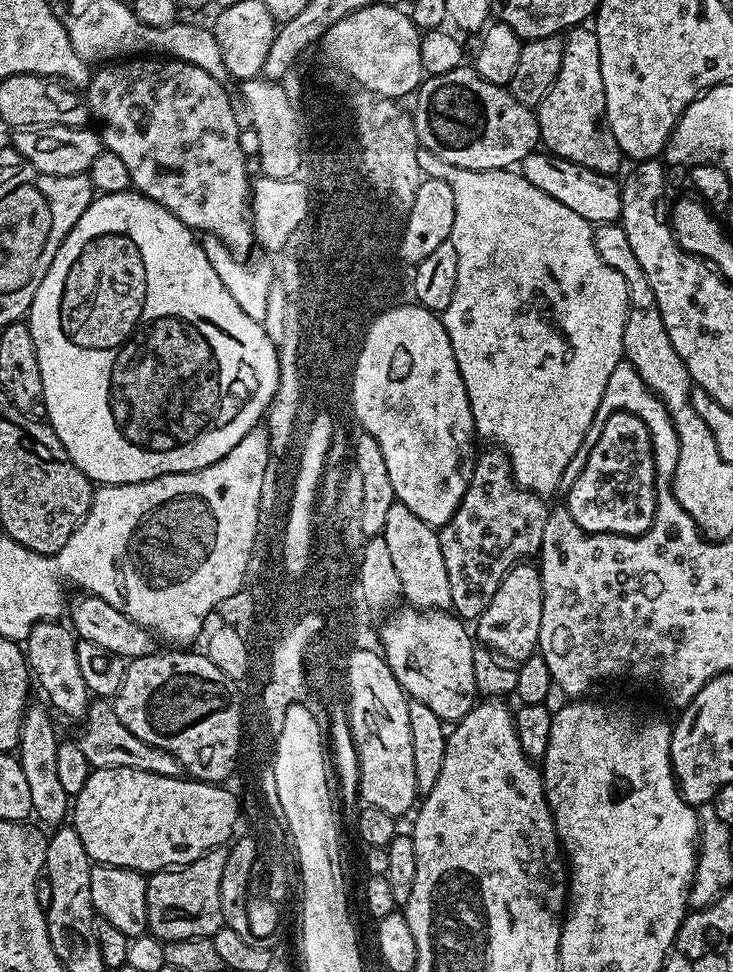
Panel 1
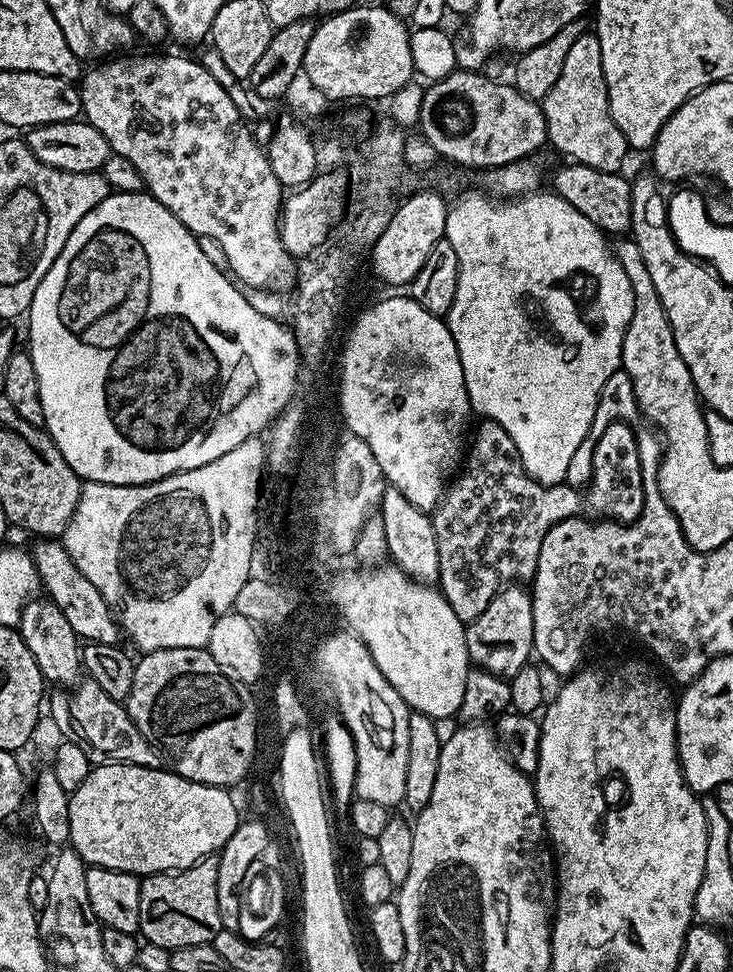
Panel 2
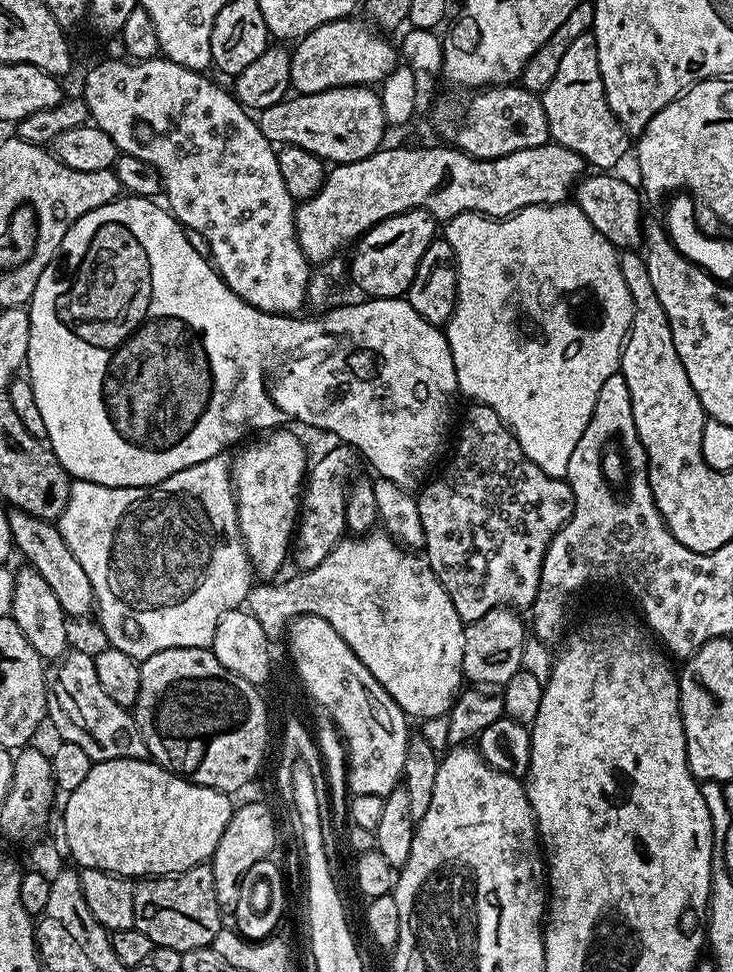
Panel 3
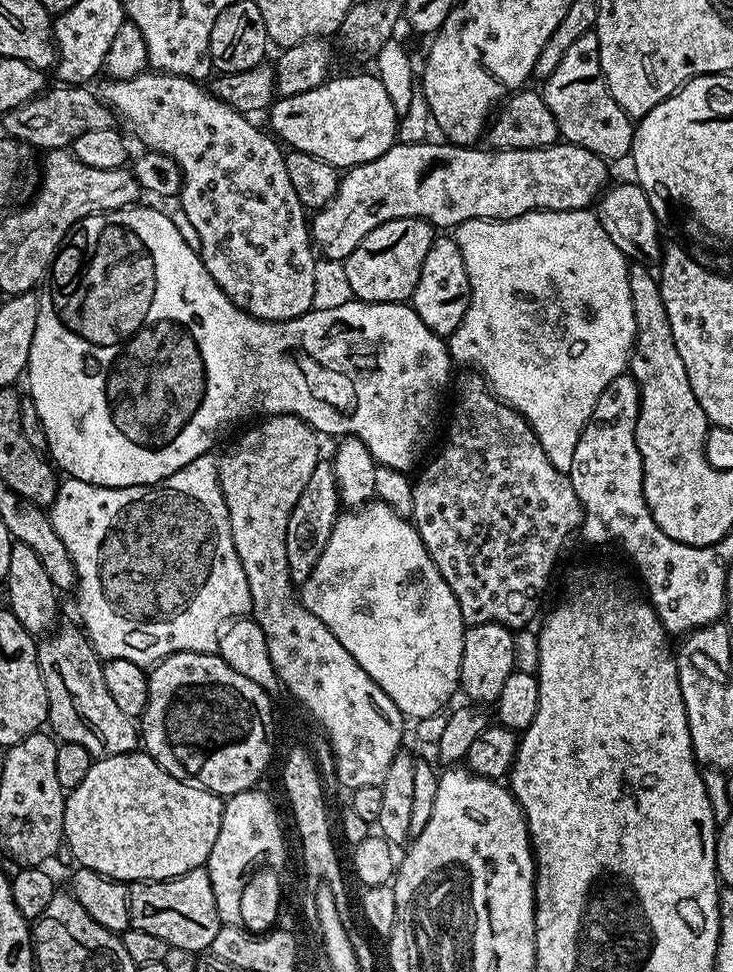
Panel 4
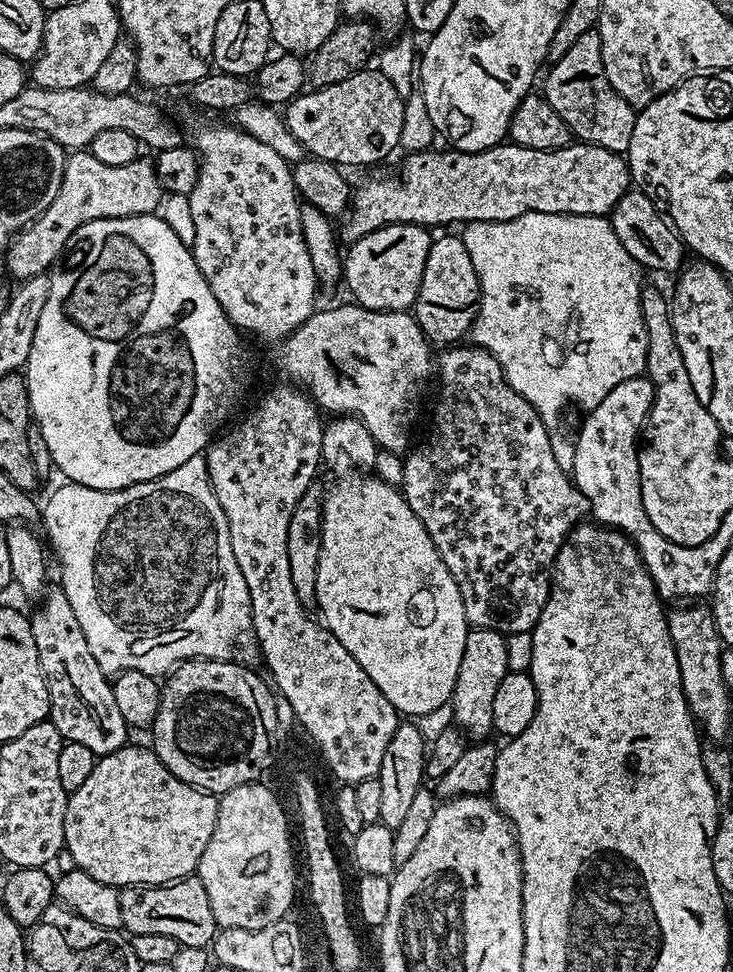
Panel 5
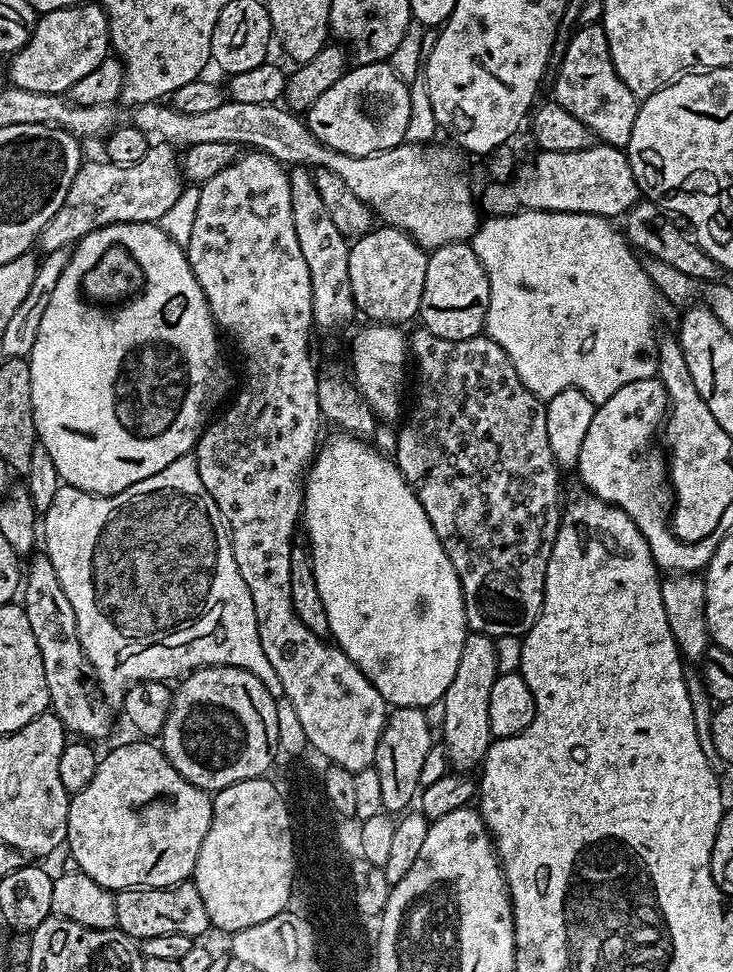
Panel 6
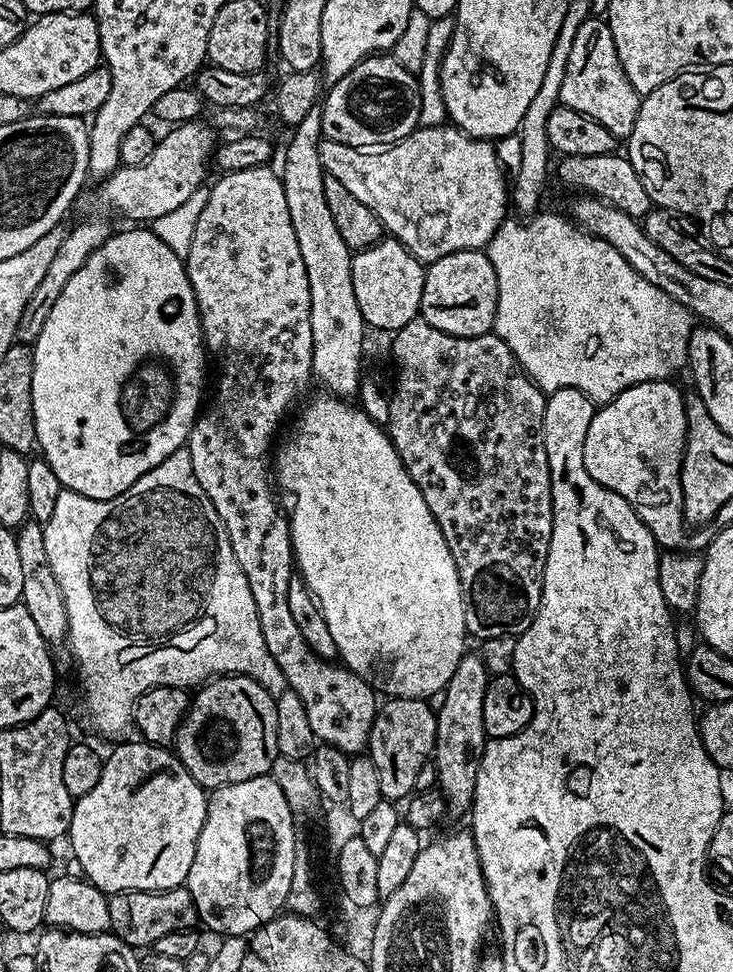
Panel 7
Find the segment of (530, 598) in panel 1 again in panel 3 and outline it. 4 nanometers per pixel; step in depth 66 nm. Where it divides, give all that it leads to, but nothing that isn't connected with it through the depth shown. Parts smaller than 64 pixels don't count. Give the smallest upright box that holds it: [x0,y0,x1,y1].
[462,608,526,686]

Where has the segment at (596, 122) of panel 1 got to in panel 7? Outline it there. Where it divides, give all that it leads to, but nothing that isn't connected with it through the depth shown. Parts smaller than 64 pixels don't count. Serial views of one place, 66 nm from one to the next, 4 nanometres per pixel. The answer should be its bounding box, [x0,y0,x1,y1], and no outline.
[559,18,642,138]

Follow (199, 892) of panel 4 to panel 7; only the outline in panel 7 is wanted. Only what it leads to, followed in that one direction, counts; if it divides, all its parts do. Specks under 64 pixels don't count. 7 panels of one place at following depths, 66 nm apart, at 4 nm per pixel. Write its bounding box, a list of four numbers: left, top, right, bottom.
[108,886,198,950]

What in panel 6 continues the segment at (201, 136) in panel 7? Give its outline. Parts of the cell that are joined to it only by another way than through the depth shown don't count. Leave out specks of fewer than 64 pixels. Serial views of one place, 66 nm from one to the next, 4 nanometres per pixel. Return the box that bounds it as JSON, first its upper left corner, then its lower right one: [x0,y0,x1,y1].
[38,144,182,253]

